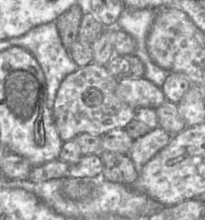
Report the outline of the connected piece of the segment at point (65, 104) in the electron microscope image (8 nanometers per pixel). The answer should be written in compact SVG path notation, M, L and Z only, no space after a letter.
M94 62L68 74L60 84L53 106L53 118L58 134L63 142L73 140L82 133L102 136L107 132L124 128L134 119L134 109L121 101L116 95L118 80L113 77L106 66Z

